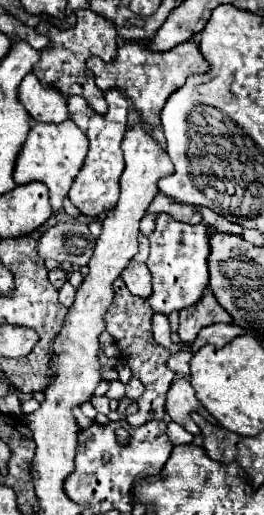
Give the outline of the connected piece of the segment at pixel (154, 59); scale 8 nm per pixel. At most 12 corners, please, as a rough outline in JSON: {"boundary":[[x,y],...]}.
{"boundary":[[134,40],[114,62],[90,56],[100,90],[122,90],[146,124],[210,64],[194,40],[152,52]]}

